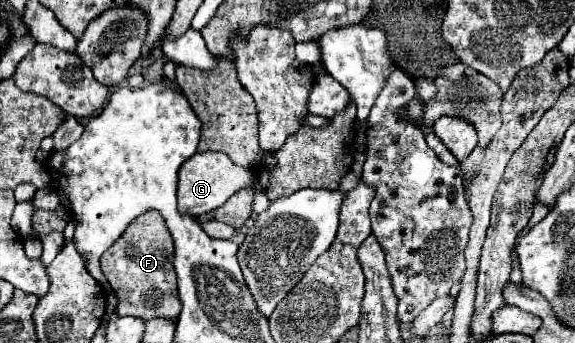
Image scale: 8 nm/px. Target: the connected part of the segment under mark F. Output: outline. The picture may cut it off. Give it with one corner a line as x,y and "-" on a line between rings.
148,212
138,216
122,238
102,254
100,268
116,292
118,298
118,316
136,316
136,318
166,318
176,322
180,314
180,300
176,290
174,274
174,242
166,228
164,218
158,212

